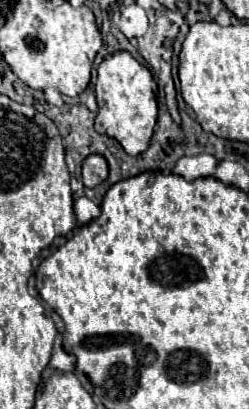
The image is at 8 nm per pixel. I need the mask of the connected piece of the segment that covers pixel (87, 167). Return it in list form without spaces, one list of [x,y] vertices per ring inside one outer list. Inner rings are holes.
[[[89,155],[83,161],[83,183],[85,187],[95,187],[107,179],[109,167],[103,155]]]

